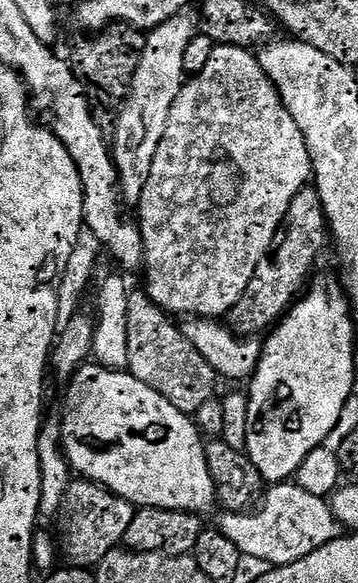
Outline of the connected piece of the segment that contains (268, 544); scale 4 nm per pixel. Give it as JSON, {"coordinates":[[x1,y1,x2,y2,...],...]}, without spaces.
{"coordinates":[[279,482,268,487,262,499,254,511,250,512,227,512,224,520,217,524,219,531,237,546,237,550,243,555,252,555,258,560,264,560,272,566,282,566,292,564,309,554,313,550,321,550,329,542,338,540,341,535,341,525,339,524,330,503,324,498,317,497,316,494,309,494,295,482]]}

